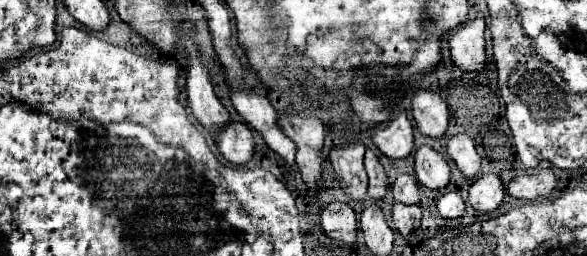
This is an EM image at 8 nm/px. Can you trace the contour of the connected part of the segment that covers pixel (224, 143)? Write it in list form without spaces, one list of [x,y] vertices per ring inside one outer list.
[[[232,122],[218,134],[218,150],[230,164],[248,164],[254,156],[254,138],[246,124]]]

